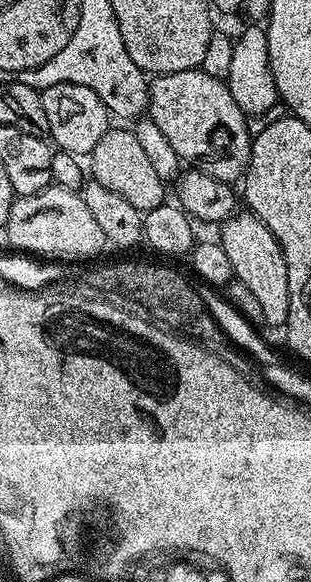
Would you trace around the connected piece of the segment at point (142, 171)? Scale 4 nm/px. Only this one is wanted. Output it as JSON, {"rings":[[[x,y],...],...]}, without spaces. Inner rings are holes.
{"rings":[[[108,129],[102,136],[102,140],[98,140],[98,144],[94,144],[90,161],[92,161],[90,174],[94,181],[102,184],[102,188],[112,189],[117,196],[130,200],[130,204],[134,204],[134,208],[147,212],[166,202],[166,196],[164,196],[165,179],[160,178],[158,171],[150,165],[146,151],[142,149],[142,144],[138,144],[135,129]]]}

